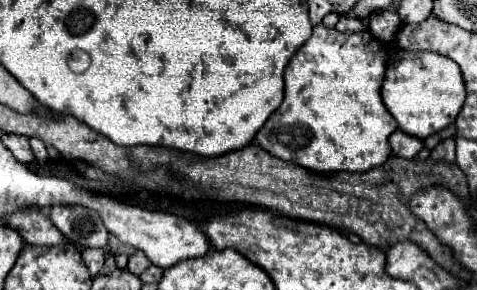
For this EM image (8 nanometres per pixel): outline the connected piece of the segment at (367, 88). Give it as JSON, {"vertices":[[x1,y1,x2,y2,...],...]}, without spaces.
{"vertices":[[323,23,313,27,311,37,293,55,285,69,285,99,281,107,267,119,257,133,257,143,273,157,295,163,319,175,331,175,339,171,365,173,377,165,383,165,391,157,389,135,397,129,397,121,381,103,381,83,387,67,387,49,373,39,371,33,339,33]]}

